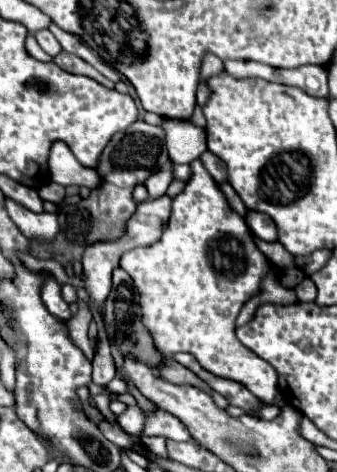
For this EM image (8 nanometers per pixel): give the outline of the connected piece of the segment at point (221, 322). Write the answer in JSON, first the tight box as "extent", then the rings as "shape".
{"extent":[120,161,278,403],"shape":[[[200,161],[192,163],[190,181],[186,183],[184,191],[172,199],[172,215],[164,227],[162,237],[148,247],[136,247],[124,253],[120,259],[120,267],[132,277],[140,293],[142,323],[146,325],[146,331],[150,333],[156,349],[162,355],[190,353],[212,375],[238,381],[264,403],[274,403],[274,397],[278,393],[278,377],[274,373],[274,367],[246,349],[234,333],[234,323],[242,305],[260,291],[260,283],[266,277],[270,265],[254,245],[246,221],[242,221],[242,217],[228,207],[226,197]]]}

